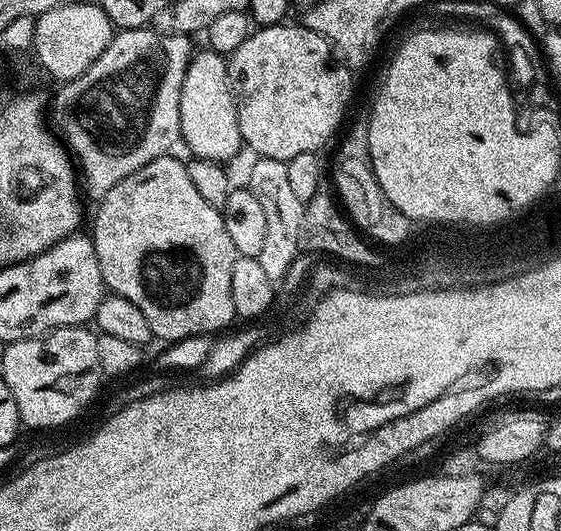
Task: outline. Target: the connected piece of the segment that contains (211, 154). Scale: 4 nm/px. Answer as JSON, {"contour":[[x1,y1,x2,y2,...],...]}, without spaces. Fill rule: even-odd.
{"contour":[[203,49,195,50,190,57,190,64,184,73,184,85,180,89,180,139,190,150,189,154,195,159,207,159,210,163,229,164,229,159,238,155,238,150,243,150,240,121,238,120,238,104,234,101,234,91,230,88,230,78,226,68,227,60,217,55,215,51]]}

